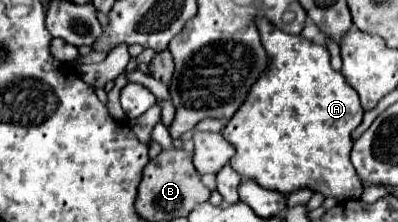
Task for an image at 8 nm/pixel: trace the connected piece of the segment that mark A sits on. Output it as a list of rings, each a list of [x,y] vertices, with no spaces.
[[[257,20],[263,46],[267,54],[271,54],[269,74],[261,76],[251,88],[243,106],[235,112],[235,116],[227,122],[221,132],[223,138],[235,146],[237,154],[231,158],[231,166],[243,178],[257,182],[267,190],[277,190],[289,196],[295,190],[309,188],[313,192],[321,192],[325,198],[333,196],[337,202],[345,202],[351,198],[361,198],[363,182],[359,180],[349,152],[353,148],[351,132],[363,120],[363,108],[359,104],[357,92],[345,82],[345,78],[335,72],[329,64],[327,48],[305,40],[303,36],[291,36],[277,28],[273,28],[267,20]]]

